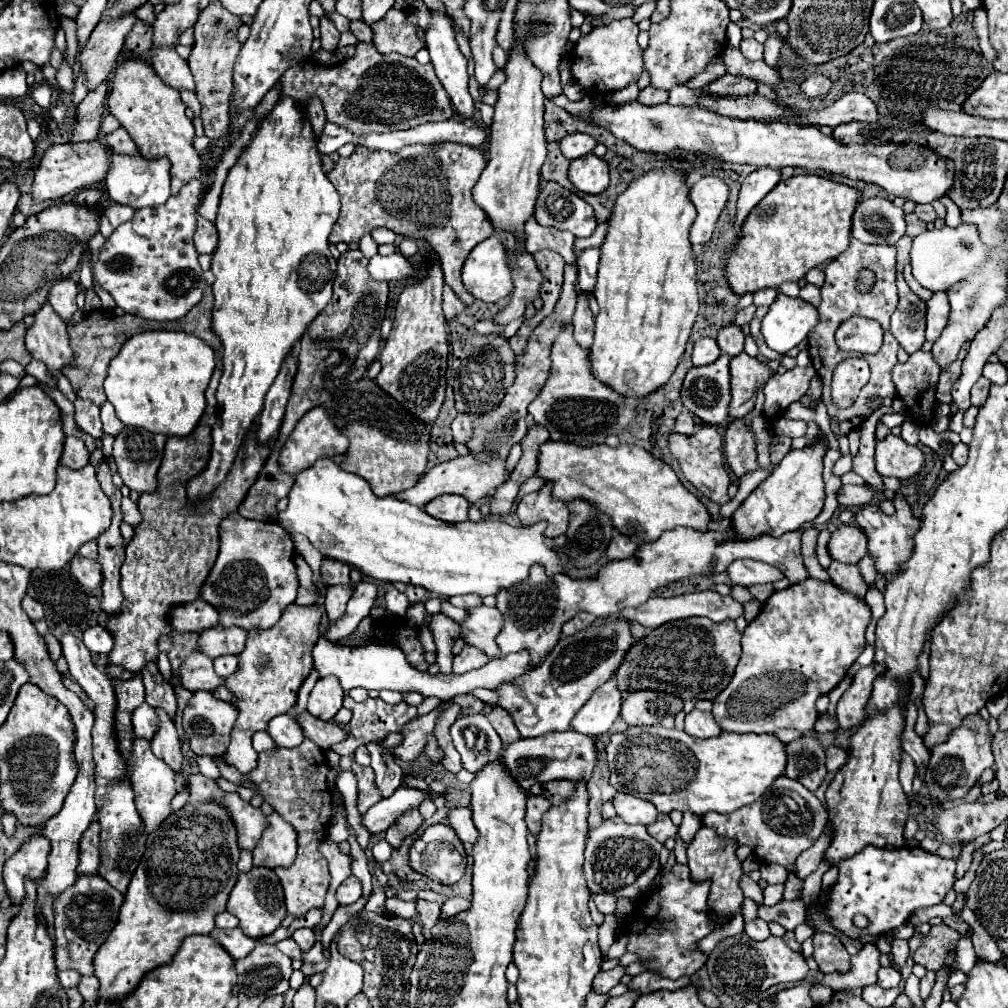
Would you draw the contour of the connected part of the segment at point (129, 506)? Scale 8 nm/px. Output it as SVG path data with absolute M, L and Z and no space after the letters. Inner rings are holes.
M122 498L122 514L124 514L124 522L136 526L140 522L140 512L138 512L138 506L130 500L130 498Z

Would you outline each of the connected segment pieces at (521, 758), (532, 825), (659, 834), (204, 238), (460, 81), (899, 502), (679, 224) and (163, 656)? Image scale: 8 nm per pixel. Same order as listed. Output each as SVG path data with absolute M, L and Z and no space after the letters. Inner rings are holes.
M566 730L566 732L544 734L538 738L520 738L504 746L502 760L524 790L530 790L532 784L536 782L552 782L552 780L588 782L598 764L596 736L586 736L574 730Z
M530 796L526 804L526 824L528 830L536 836L542 826L542 816L550 810L550 802L544 800L542 796Z
M660 814L656 824L648 824L648 834L652 834L652 838L656 838L658 842L666 842L668 838L676 838L678 834L678 826L670 820L668 814Z
M200 218L196 224L196 234L194 234L194 246L200 254L212 254L218 244L218 234L216 228L210 220Z
M432 14L432 22L430 22L430 28L426 30L426 48L430 52L430 60L436 68L436 76L440 78L442 86L446 88L448 96L452 98L452 104L454 104L454 110L460 118L474 118L476 114L476 106L474 106L474 100L468 92L468 72L466 72L466 56L460 52L458 48L458 42L454 38L454 30L448 22L448 16L442 16L442 14Z
M896 496L894 506L896 506L894 516L886 516L876 504L868 504L868 506L860 508L856 512L856 524L868 536L868 554L874 556L876 568L878 568L878 572L882 572L886 576L886 580L890 580L894 576L894 572L898 570L900 562L908 560L908 556L912 552L912 536L914 536L914 532L916 532L916 528L920 524L918 518L912 516L912 510L910 510L910 506L908 506L904 496Z
M652 168L648 174L634 180L616 200L610 216L608 236L600 248L602 254L594 290L600 312L596 316L596 334L590 348L590 360L594 376L626 398L652 394L656 388L666 384L684 354L698 314L696 262L692 258L692 246L688 240L688 230L694 218L696 208L688 200L684 172L672 168Z
M166 652L159 654L157 666L164 679L170 683L174 675L172 674L171 664Z

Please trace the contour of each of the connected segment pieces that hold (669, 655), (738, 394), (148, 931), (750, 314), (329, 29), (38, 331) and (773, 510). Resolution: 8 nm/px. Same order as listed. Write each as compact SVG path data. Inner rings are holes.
M692 616L666 622L630 646L612 678L616 680L620 692L656 690L672 694L684 702L712 700L734 676L740 660L740 638L742 634L738 632L734 620L712 622L708 618Z
M742 352L740 356L732 358L732 404L730 404L730 416L742 418L746 412L754 408L756 392L760 386L768 382L772 376L772 370L762 364L758 358L748 356Z
M214 800L186 804L178 812L172 812L154 832L148 834L146 852L130 880L124 904L120 908L118 924L110 932L108 940L100 946L100 952L94 960L96 978L100 980L100 1000L116 1000L118 996L124 998L128 992L132 992L132 988L136 988L146 972L160 964L168 964L180 950L184 938L196 934L206 936L214 930L214 918L226 910L230 892L240 876L236 868L238 858L240 846L234 820L228 808Z
M750 304L748 308L744 308L744 310L740 310L740 312L736 314L736 318L732 320L732 324L734 324L734 326L744 326L744 324L750 324L750 320L754 318L754 312L756 312L756 306L754 306L754 304Z
M322 16L322 18L320 18L320 32L322 32L322 36L320 36L320 40L322 40L322 48L328 50L328 52L334 52L338 40L340 40L340 32L336 30L334 22L332 22L330 18Z
M48 302L34 314L34 318L34 326L26 332L26 348L34 360L46 364L48 376L56 380L56 374L62 374L64 366L74 362L66 322L56 316Z
M820 434L812 444L802 450L790 450L772 474L742 502L732 514L732 526L738 538L752 538L760 534L782 536L784 532L798 530L804 522L814 520L824 506L824 454L828 452L828 436Z

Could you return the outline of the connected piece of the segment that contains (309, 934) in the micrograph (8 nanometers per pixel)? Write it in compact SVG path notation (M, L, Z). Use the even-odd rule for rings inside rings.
M298 928L298 930L294 930L292 938L298 942L298 946L300 946L302 950L310 950L312 944L314 944L314 940L316 940L312 928Z

